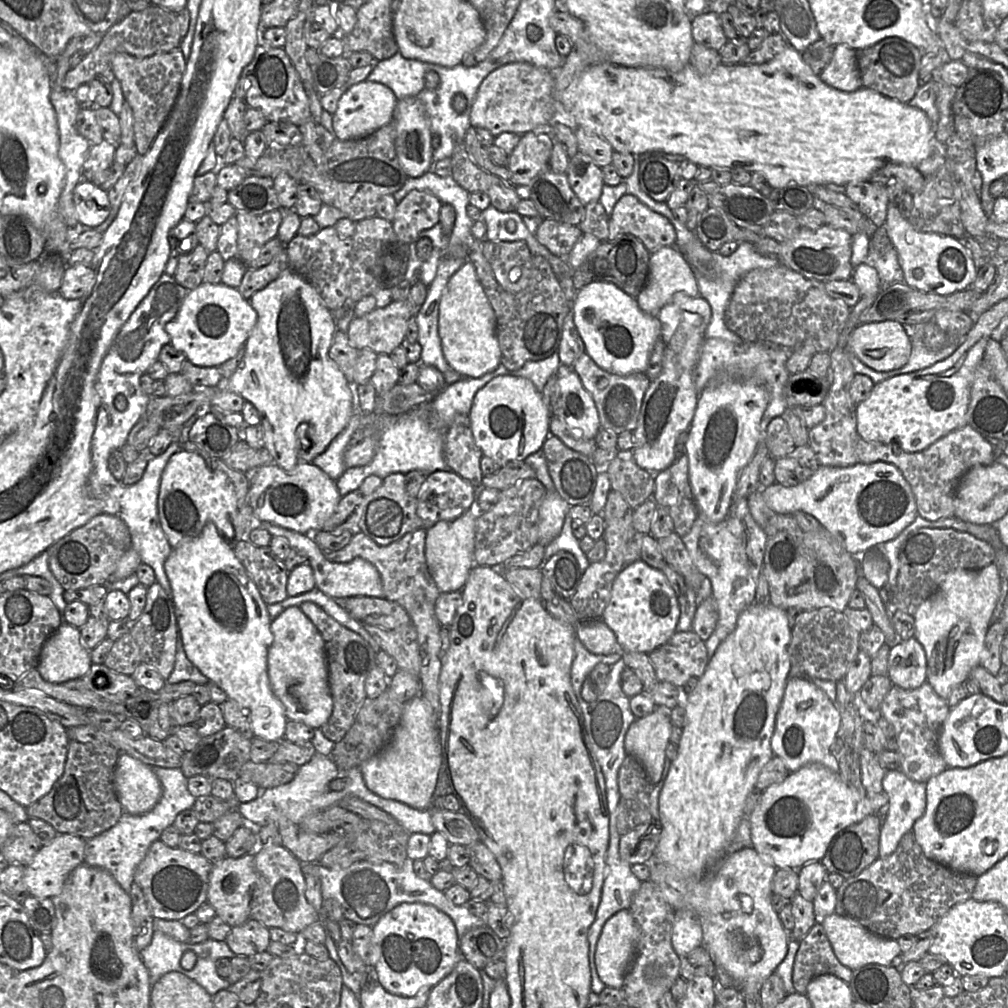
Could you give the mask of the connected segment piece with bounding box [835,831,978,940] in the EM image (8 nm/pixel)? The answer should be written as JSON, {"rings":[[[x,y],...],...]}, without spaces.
{"rings":[[[909,831],[891,855],[879,857],[860,874],[846,878],[837,889],[835,913],[880,937],[897,940],[906,934],[917,936],[931,928],[954,905],[971,898],[977,879],[927,858]]]}

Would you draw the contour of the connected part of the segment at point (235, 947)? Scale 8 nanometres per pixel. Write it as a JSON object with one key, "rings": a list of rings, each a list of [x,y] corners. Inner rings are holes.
{"rings":[[[252,919],[232,927],[225,941],[236,956],[247,958],[266,951],[272,942],[269,929]]]}

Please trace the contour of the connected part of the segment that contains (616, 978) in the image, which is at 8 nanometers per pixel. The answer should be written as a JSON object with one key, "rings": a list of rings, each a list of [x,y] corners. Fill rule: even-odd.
{"rings":[[[629,909],[620,910],[604,924],[597,941],[595,965],[606,987],[622,988],[639,937],[640,928]]]}

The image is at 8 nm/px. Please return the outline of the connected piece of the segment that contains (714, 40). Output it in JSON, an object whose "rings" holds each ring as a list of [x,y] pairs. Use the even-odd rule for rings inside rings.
{"rings":[[[707,11],[691,18],[692,35],[696,43],[718,51],[728,41],[720,15],[716,12]]]}

